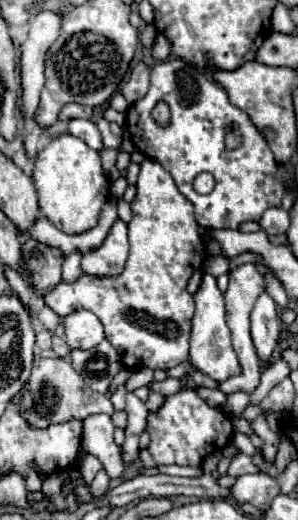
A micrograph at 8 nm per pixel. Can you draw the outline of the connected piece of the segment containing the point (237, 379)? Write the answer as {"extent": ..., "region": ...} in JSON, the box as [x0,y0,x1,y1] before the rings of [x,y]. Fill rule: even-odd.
{"extent":[218,264,264,394],"region":[[[244,264],[244,266],[238,266],[234,270],[230,270],[230,284],[228,284],[228,290],[224,292],[224,300],[226,300],[226,324],[232,332],[232,346],[234,346],[234,352],[242,364],[242,376],[232,376],[224,382],[218,384],[218,390],[222,390],[224,394],[230,394],[230,392],[236,392],[236,390],[244,390],[244,392],[252,392],[256,386],[258,386],[258,380],[260,380],[260,364],[258,364],[258,354],[256,354],[256,348],[254,348],[254,342],[252,342],[252,336],[250,336],[250,312],[254,308],[254,302],[256,298],[262,294],[264,290],[264,278],[256,272],[254,264]]]}

